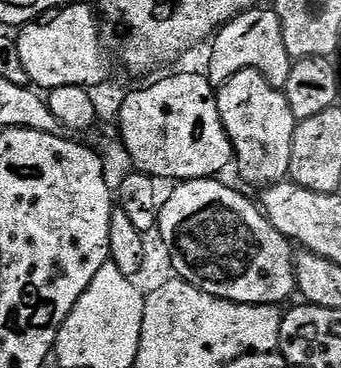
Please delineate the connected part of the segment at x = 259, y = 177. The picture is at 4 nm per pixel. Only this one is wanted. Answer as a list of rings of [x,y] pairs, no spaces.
[[[239,70],[216,89],[219,118],[229,135],[235,169],[249,184],[268,186],[282,183],[291,166],[291,142],[299,123],[284,91],[273,88],[259,70]]]

